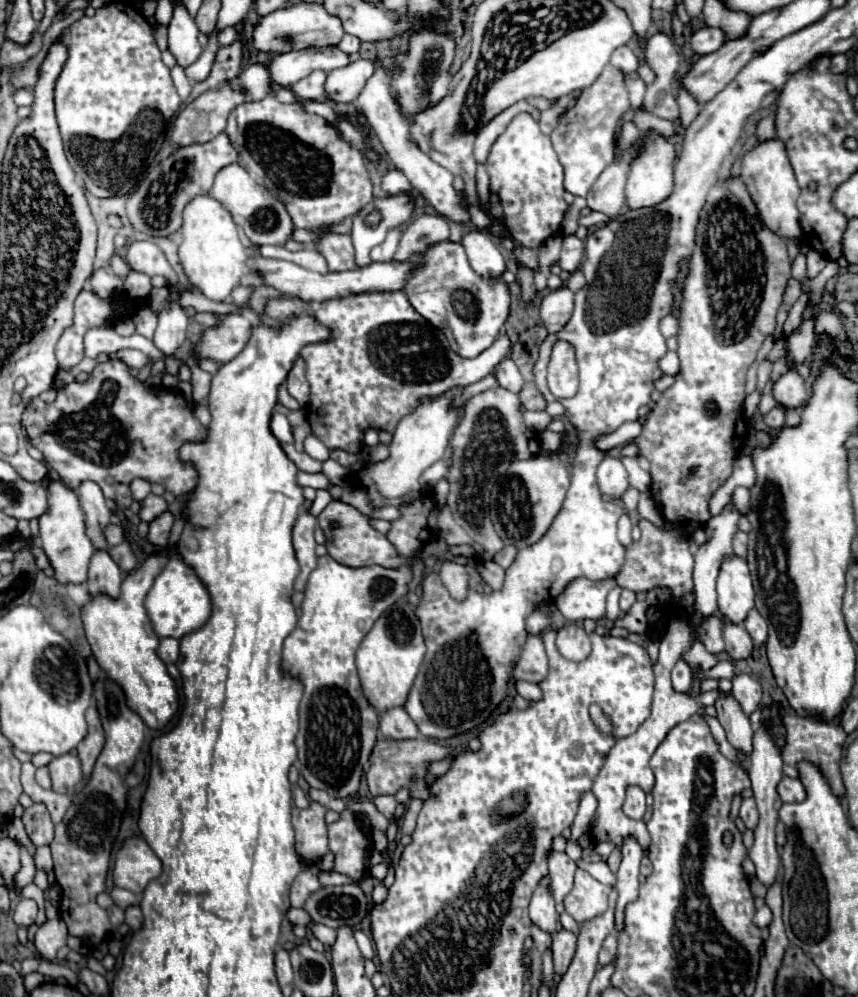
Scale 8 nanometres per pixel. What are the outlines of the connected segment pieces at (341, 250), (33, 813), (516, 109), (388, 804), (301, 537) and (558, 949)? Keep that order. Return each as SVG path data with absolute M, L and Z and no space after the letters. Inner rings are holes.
M329 234L323 240L319 240L319 252L325 256L331 272L343 272L343 270L359 268L355 264L355 252L353 252L351 236Z
M33 804L29 808L25 808L25 814L23 814L23 824L25 824L25 830L31 838L31 842L35 846L43 846L43 844L51 844L53 840L53 824L51 824L51 818L49 818L49 812L43 804Z
M521 100L521 102L513 104L513 106L509 106L507 110L503 110L501 114L497 114L489 124L485 124L485 126L481 128L481 132L477 134L477 138L475 138L475 160L481 162L481 164L485 164L487 154L489 154L493 142L497 140L497 136L499 136L501 132L505 132L507 124L509 124L519 112L531 112L531 110L533 110L533 116L539 118L539 112L537 112L531 104L527 104L525 100Z
M393 794L377 796L377 798L373 798L373 802L375 802L377 810L379 810L387 820L391 820L391 818L393 818L393 812L395 812L395 806L397 806L397 800L395 800L395 796L393 796Z
M301 512L293 528L293 546L295 546L299 566L301 566L301 574L295 580L295 590L305 588L311 570L317 566L315 564L315 536L313 536L315 526L317 526L317 518L313 518L307 512Z
M559 930L553 936L553 962L555 962L555 974L563 976L575 956L577 948L577 936L567 930Z

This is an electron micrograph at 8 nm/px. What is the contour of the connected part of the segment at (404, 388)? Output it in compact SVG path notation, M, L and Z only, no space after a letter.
M401 290L401 292L371 292L371 294L369 294L369 292L363 292L363 294L349 294L349 296L343 296L343 298L331 298L331 300L325 300L325 302L319 306L319 310L315 312L315 316L317 316L325 326L329 326L329 328L333 330L333 344L311 344L311 346L305 346L305 348L301 350L301 358L303 358L305 364L307 364L307 382L309 382L309 386L311 386L311 404L305 408L305 414L307 414L307 420L309 420L309 424L311 424L313 434L315 434L327 448L341 448L341 450L347 450L347 452L359 452L359 450L361 450L363 430L367 430L367 428L387 430L387 432L393 434L395 428L397 428L397 424L399 424L399 420L401 420L403 416L407 416L409 412L413 412L421 398L425 398L425 396L439 396L439 394L443 394L447 388L469 386L469 384L475 384L475 382L483 380L487 374L493 372L493 368L495 368L495 366L509 354L509 350L511 350L511 340L509 340L509 336L507 336L507 334L501 334L485 352L481 352L481 356L469 358L469 360L457 356L457 354L449 348L445 336L443 336L439 330L431 330L431 324L409 304L409 300L407 300L407 296L405 296L403 290Z

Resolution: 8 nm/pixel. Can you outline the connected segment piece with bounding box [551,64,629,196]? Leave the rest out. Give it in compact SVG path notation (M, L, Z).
M611 64L605 66L603 74L585 88L577 104L561 116L559 126L551 132L553 148L565 168L565 190L575 196L587 196L599 174L615 158L615 126L617 120L629 112L629 92L625 88L625 74Z

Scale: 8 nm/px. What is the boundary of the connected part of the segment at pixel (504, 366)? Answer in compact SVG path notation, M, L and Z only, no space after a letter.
M505 358L505 360L497 366L495 378L497 378L499 386L503 386L503 388L507 388L507 390L511 390L511 392L515 392L515 394L517 394L517 392L521 390L521 386L523 386L523 378L521 378L521 374L519 374L519 370L517 370L517 366L515 366L515 362L513 362L511 358Z

